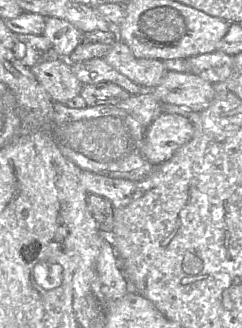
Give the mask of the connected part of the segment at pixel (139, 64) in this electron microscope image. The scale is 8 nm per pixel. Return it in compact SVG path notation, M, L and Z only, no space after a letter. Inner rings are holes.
M120 40L103 58L110 66L143 89L152 89L159 85L167 72L162 60L137 58Z

